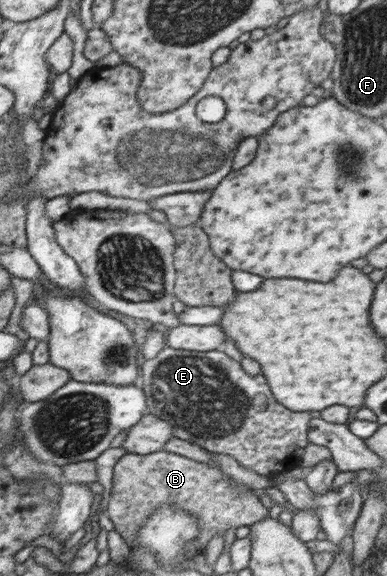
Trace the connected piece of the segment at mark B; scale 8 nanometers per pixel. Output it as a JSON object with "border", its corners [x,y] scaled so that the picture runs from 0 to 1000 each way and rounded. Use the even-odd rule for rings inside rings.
{"border":[[[424,780],[380,790],[326,786],[297,806],[292,852],[274,889],[295,920],[341,948],[362,913],[372,903],[388,903],[388,892],[398,892],[413,875],[455,875],[475,889],[506,896],[506,934],[517,938],[506,958],[525,958],[553,931],[579,931],[594,917],[646,913],[693,894],[695,884],[656,858],[654,849],[625,849],[610,839],[594,839],[566,813]]]}

